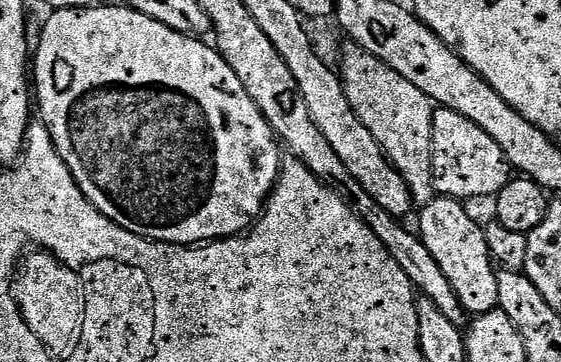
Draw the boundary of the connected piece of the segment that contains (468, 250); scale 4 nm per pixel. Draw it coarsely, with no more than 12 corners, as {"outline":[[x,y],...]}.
{"outline":[[435,195],[416,231],[467,313],[498,307],[483,225]]}

